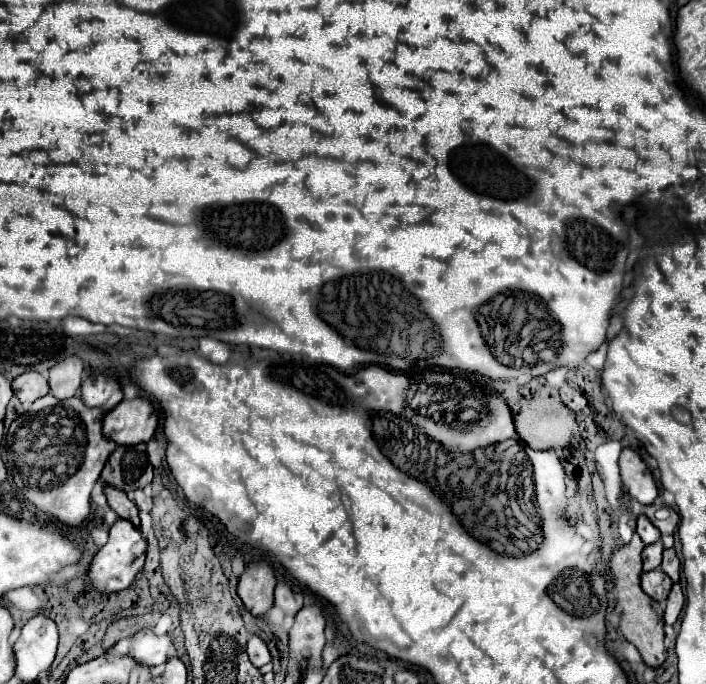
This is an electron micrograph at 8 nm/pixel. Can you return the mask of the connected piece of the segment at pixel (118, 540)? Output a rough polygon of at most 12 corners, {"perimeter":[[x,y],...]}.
{"perimeter":[[127,519],[111,525],[89,579],[99,593],[127,589],[147,541]]}

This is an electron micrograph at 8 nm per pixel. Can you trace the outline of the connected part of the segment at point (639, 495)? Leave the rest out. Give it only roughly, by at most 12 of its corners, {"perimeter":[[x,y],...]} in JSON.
{"perimeter":[[631,447],[619,457],[623,485],[651,505],[659,491],[651,471]]}

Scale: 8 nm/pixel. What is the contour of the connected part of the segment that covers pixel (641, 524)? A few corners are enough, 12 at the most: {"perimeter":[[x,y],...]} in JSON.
{"perimeter":[[645,515],[637,517],[637,533],[645,545],[661,539],[661,531]]}

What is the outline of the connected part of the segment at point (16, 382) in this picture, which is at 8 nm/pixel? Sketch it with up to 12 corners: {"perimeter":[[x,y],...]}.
{"perimeter":[[35,371],[13,379],[11,389],[21,403],[49,393],[47,379]]}

